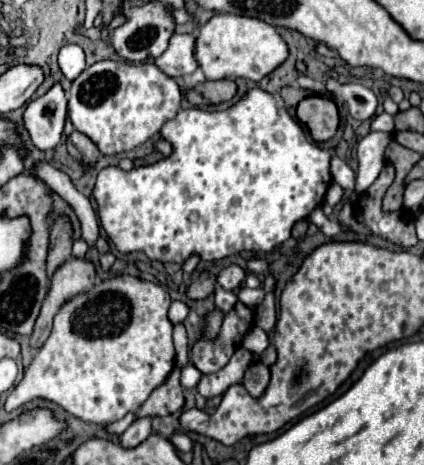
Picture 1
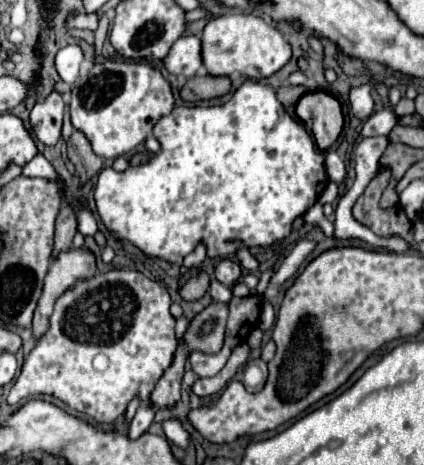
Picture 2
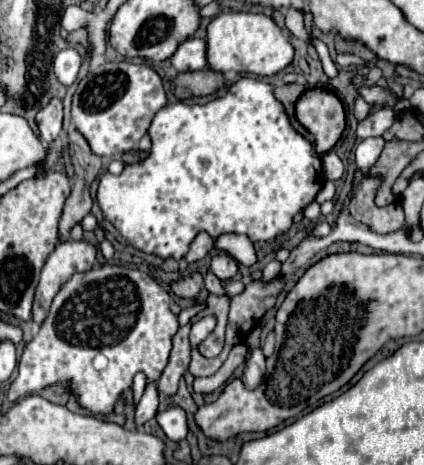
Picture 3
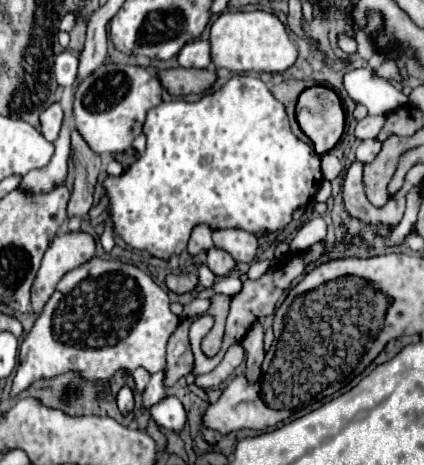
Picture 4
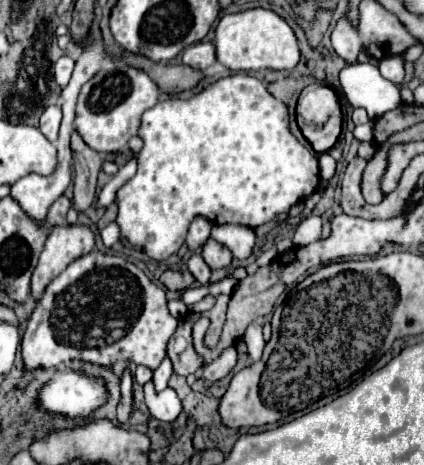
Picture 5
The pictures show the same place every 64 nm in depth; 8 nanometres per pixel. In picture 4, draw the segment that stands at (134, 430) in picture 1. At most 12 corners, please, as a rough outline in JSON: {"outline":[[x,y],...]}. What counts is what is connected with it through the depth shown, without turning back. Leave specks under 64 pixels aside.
{"outline":[[166,370],[152,374],[144,390],[144,406],[150,408],[164,396]]}

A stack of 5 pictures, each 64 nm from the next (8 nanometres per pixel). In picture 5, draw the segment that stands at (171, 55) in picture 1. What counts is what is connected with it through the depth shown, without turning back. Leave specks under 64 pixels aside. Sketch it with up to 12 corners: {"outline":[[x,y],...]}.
{"outline":[[198,42],[184,50],[182,62],[204,72],[216,62],[214,44]]}

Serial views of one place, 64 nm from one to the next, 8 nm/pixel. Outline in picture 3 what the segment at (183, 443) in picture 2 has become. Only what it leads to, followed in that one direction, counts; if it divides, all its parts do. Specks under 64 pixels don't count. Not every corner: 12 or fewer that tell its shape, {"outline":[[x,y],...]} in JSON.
{"outline":[[170,406],[156,414],[160,428],[174,442],[184,440],[186,412]]}

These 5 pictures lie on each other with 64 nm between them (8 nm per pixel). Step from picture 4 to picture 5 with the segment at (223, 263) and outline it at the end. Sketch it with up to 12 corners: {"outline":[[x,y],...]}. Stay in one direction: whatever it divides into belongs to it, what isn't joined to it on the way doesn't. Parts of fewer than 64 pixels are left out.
{"outline":[[208,238],[202,258],[212,270],[230,264],[232,254],[226,246]]}

